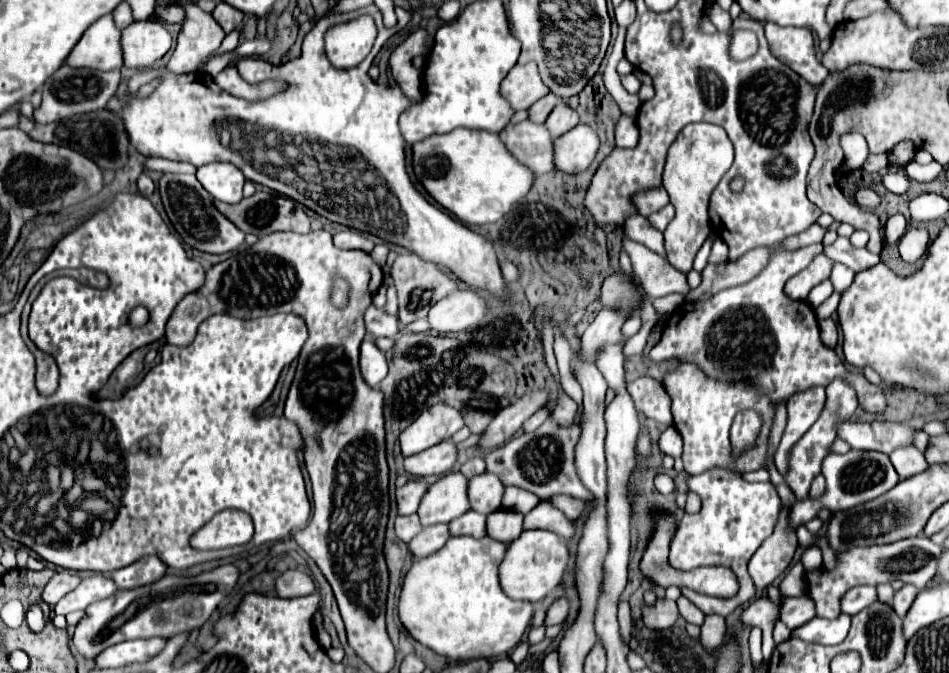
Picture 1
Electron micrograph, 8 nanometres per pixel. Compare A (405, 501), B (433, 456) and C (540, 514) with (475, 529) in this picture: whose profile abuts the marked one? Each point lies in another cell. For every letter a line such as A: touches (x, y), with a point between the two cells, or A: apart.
A: apart
B: apart
C: apart

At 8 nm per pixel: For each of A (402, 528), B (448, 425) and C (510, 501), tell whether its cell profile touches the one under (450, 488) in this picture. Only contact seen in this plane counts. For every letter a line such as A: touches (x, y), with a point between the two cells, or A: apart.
A: touches (419, 520)
B: apart
C: apart

